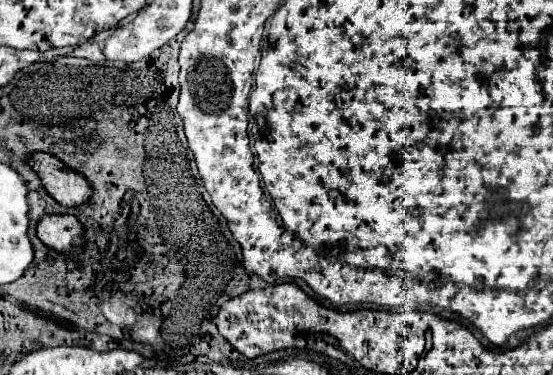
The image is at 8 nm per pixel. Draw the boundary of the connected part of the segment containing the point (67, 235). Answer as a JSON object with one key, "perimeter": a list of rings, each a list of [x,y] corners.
{"perimeter":[[[44,215],[36,225],[38,239],[56,251],[82,245],[82,225],[74,215]]]}

